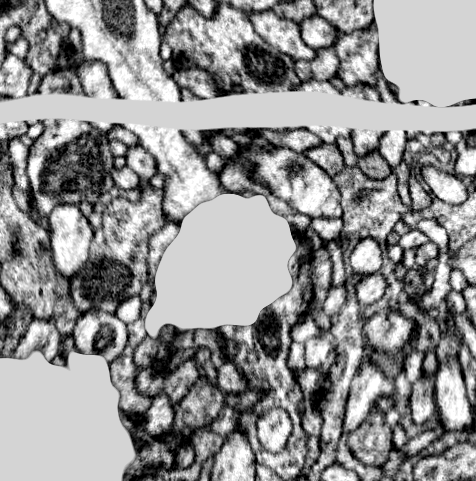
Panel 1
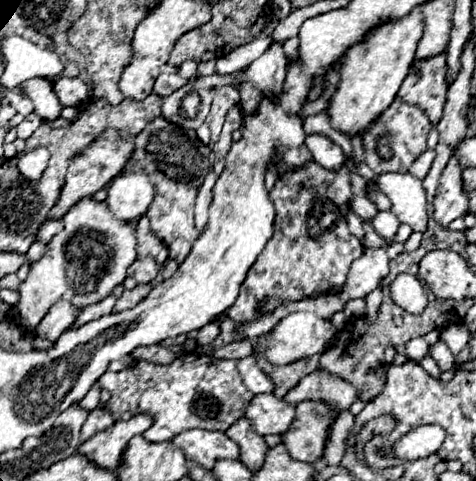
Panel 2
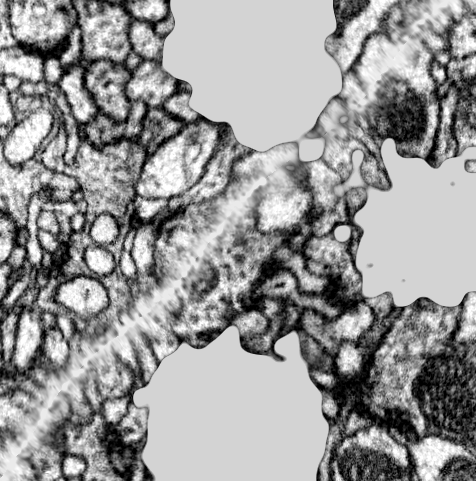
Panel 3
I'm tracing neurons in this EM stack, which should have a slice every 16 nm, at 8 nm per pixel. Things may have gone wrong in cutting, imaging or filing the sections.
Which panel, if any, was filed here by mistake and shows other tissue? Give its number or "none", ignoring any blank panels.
none

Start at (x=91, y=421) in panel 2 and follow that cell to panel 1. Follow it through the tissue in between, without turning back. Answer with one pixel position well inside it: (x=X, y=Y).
(x=173, y=0)

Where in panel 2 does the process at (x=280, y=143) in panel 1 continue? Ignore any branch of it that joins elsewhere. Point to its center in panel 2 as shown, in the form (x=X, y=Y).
(x=257, y=381)

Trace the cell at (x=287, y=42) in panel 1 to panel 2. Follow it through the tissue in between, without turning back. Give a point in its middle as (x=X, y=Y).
(x=205, y=446)

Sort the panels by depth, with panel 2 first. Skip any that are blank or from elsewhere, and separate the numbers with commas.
2, 3, 1

